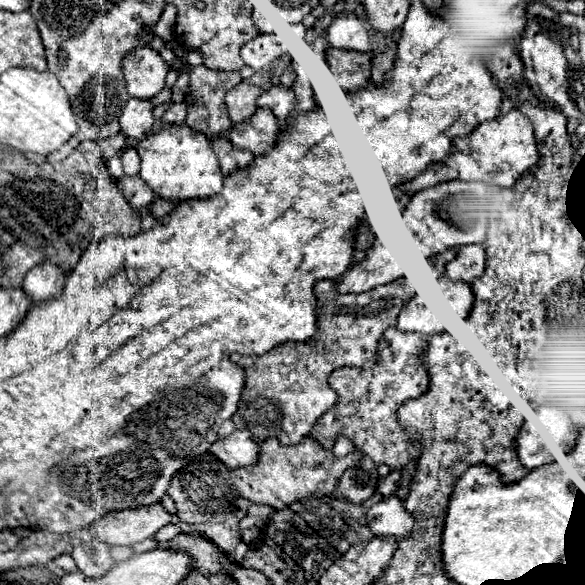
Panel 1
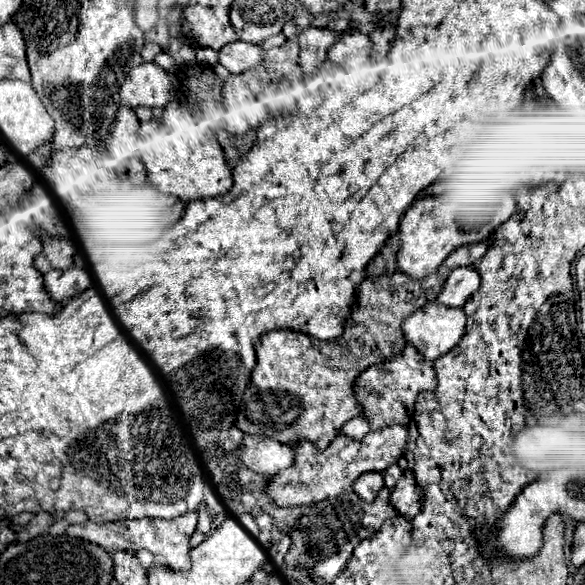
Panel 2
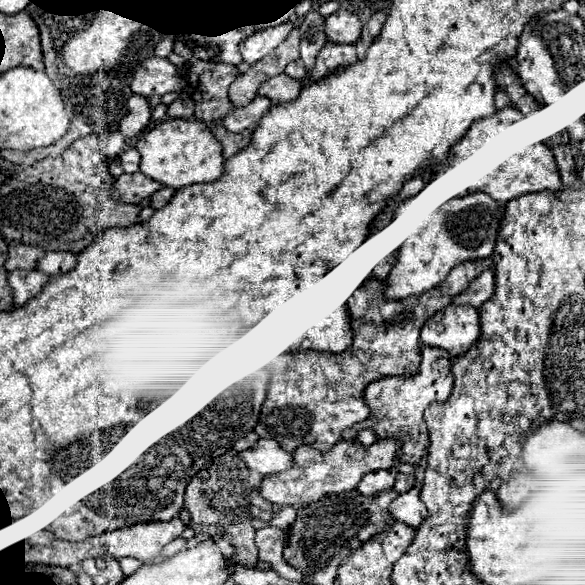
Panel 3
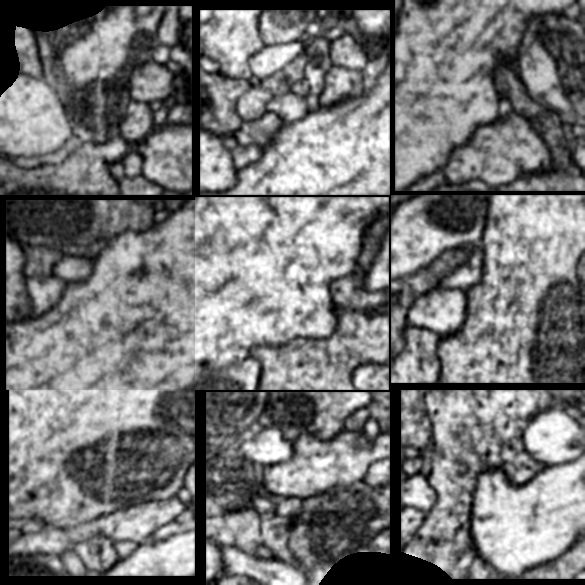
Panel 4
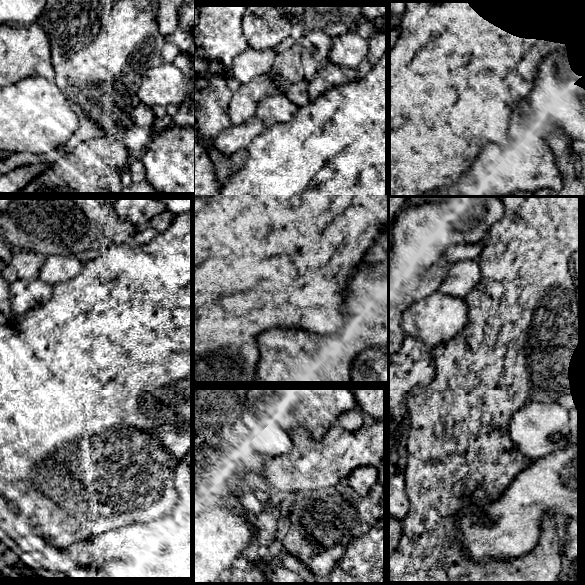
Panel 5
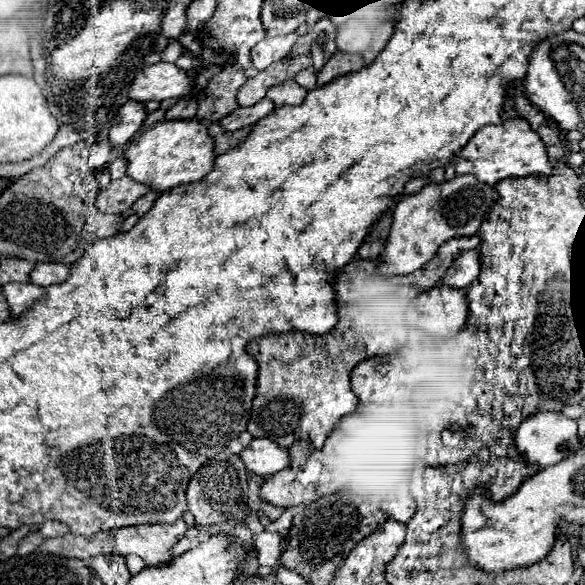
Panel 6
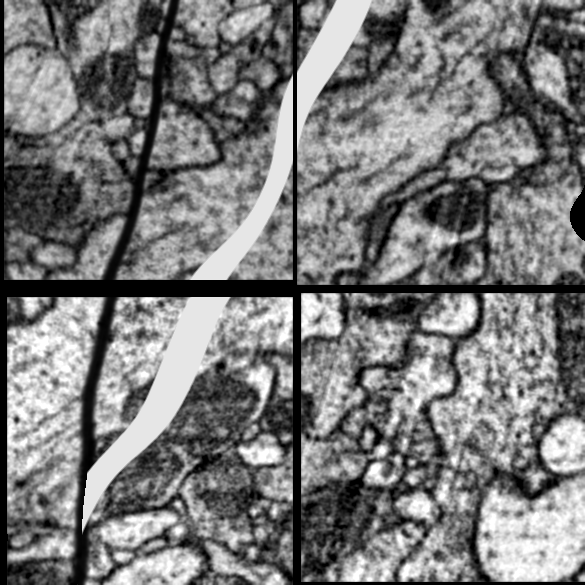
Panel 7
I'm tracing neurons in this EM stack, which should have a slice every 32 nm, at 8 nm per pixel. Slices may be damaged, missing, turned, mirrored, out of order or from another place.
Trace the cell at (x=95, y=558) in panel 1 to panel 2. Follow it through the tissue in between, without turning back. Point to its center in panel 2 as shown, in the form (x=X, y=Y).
(x=128, y=572)

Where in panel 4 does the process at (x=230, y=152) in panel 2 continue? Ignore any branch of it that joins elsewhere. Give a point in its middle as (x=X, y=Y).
(x=243, y=157)

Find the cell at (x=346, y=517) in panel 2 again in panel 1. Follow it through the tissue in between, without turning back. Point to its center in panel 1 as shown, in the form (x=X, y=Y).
(x=301, y=543)

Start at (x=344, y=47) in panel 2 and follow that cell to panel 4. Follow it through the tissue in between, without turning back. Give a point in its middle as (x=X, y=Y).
(x=348, y=52)

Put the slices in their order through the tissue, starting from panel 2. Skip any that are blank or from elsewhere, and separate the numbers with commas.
2, 5, 6, 3, 4, 7, 1

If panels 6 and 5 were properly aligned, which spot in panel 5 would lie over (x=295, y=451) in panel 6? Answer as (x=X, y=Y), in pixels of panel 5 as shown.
(x=294, y=437)

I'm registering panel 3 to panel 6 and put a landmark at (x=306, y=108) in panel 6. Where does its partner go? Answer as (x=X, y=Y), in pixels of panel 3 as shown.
(x=301, y=105)

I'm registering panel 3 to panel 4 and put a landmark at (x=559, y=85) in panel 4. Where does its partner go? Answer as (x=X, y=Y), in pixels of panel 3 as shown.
(x=555, y=79)

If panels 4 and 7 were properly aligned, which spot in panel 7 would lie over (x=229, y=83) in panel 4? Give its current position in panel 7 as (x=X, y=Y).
(x=197, y=50)

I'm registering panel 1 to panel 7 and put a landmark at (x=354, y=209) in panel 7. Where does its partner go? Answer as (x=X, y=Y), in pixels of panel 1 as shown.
(x=342, y=218)

